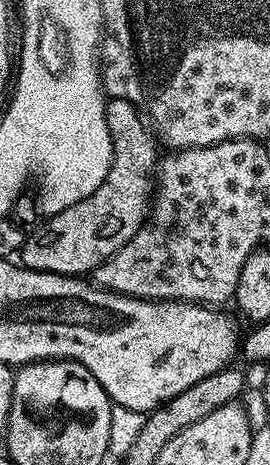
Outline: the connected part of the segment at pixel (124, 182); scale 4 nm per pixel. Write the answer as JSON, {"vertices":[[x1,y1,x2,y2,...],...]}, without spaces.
{"vertices":[[124,98,107,99,106,117,112,138,112,166,104,182,88,198,76,202,76,206,68,206,68,210,49,217,50,228,39,226,25,237,25,244,20,251,21,267,37,272,55,272,61,276,81,277,83,274,93,273,96,266,118,253,146,221,148,201,152,196,152,181,155,179,156,165,160,159,155,133,148,127,138,107]]}

